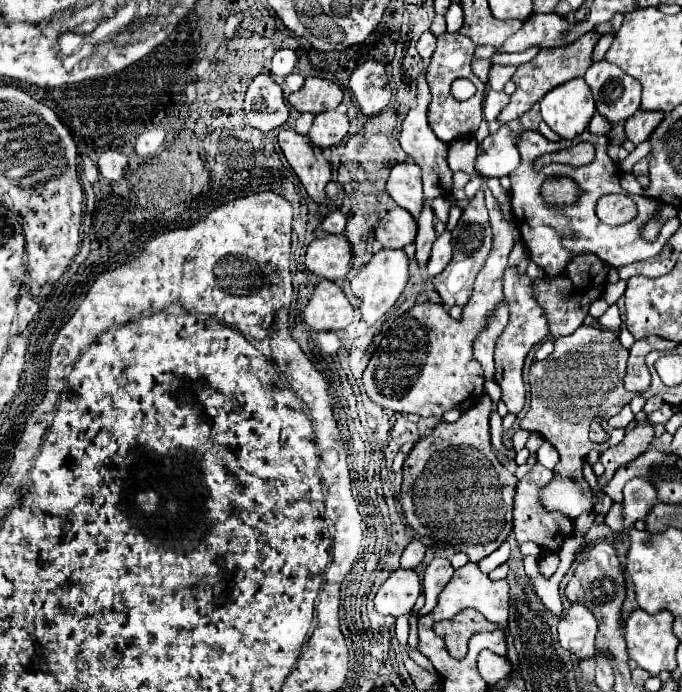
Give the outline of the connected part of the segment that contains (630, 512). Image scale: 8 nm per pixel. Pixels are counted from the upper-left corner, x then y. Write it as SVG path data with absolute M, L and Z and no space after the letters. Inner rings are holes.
M631 479L625 485L623 493L625 493L625 499L623 499L623 505L625 505L623 543L621 545L615 545L615 549L617 549L619 555L625 555L627 545L629 545L627 535L625 535L627 529L633 527L633 523L637 519L643 519L649 513L649 509L657 503L657 491L655 491L655 487L651 483L647 483L647 481L643 481L643 479Z

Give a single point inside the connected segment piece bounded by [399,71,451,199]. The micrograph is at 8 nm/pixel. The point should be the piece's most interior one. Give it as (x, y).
(418, 141)

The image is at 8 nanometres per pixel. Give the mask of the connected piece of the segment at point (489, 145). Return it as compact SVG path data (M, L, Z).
M503 125L497 133L485 137L477 149L475 171L483 177L505 177L519 165L519 151L515 147L515 139L507 125Z

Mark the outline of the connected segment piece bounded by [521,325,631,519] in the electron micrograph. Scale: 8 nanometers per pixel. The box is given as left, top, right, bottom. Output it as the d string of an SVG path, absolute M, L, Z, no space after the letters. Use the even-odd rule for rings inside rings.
M581 325L573 335L559 337L555 341L555 351L547 359L535 361L531 365L531 405L527 415L521 419L521 429L543 435L559 451L561 457L559 465L553 471L555 477L551 485L539 492L541 503L549 511L561 511L563 515L575 519L581 513L593 509L591 487L581 475L581 465L591 449L609 449L611 445L617 445L625 435L623 429L611 433L607 419L611 415L617 415L631 401L631 393L623 387L627 355L629 351L619 343L613 331ZM595 417L603 419L601 425L609 435L609 441L601 445L589 441L589 425Z

